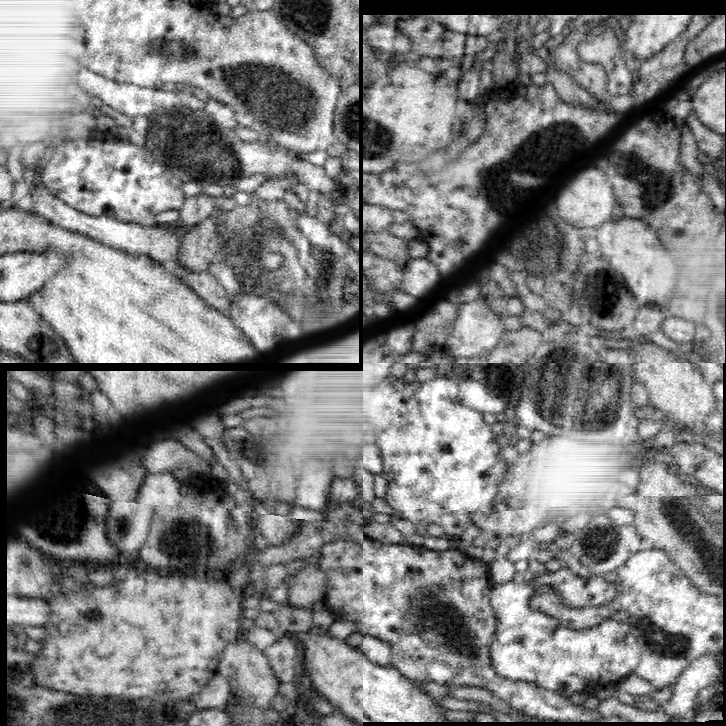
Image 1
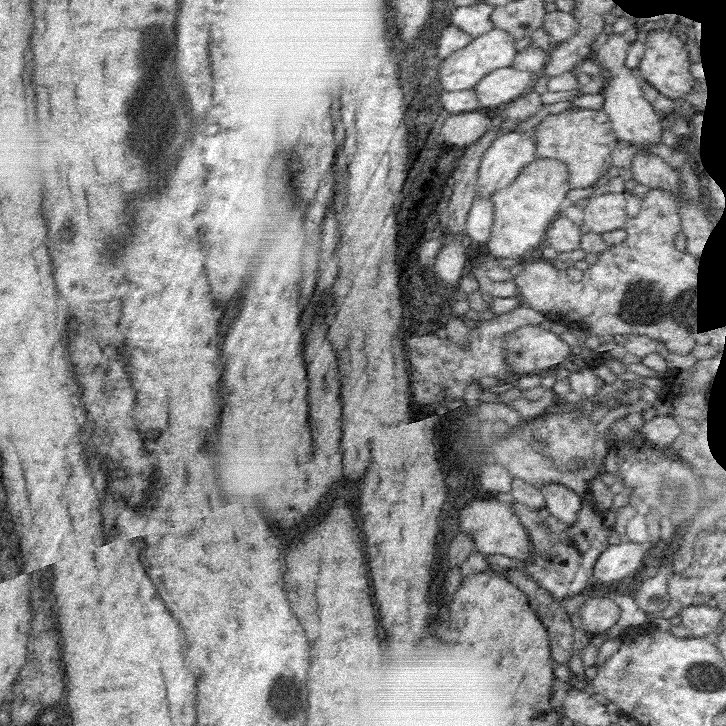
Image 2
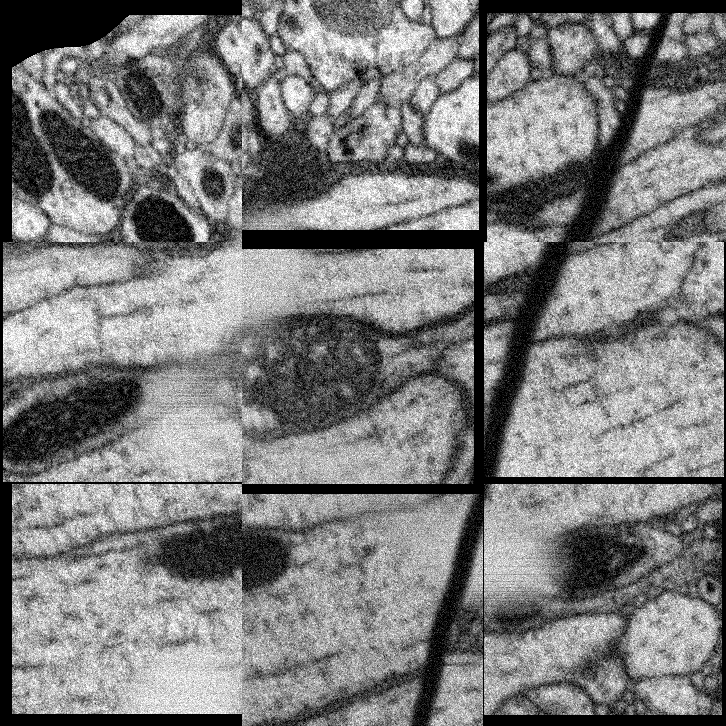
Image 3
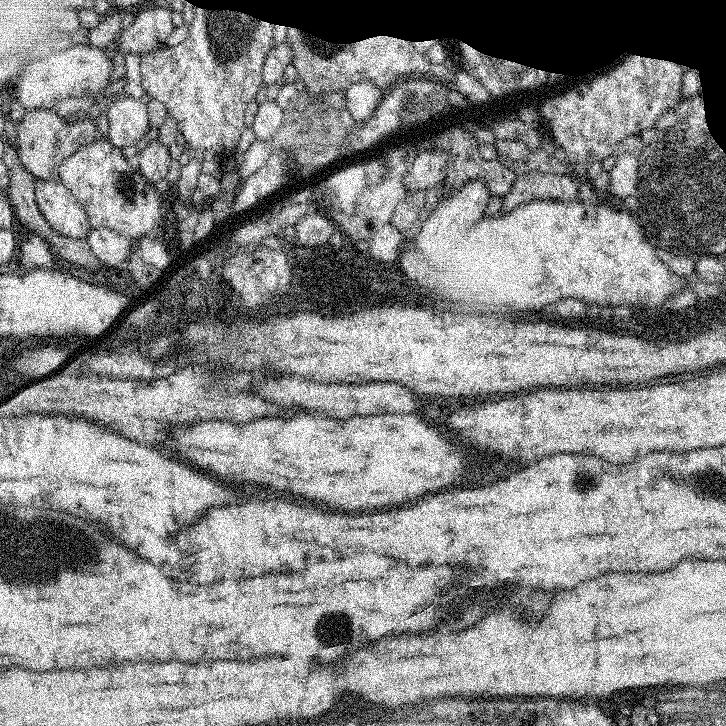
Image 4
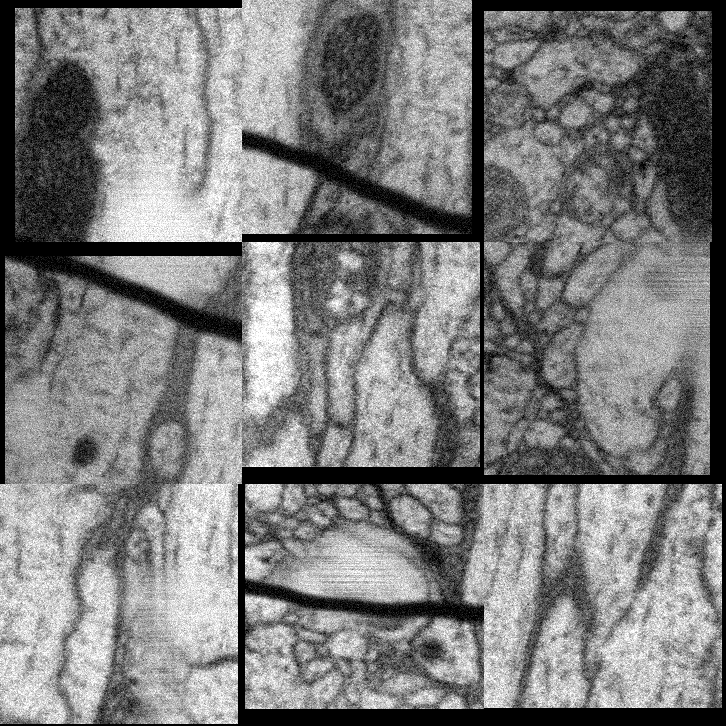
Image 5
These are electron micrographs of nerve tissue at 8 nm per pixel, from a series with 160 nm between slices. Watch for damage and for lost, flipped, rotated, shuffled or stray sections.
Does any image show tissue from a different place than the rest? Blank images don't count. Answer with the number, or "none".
1

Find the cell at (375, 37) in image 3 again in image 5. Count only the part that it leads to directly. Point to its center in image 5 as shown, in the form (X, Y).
(506, 188)

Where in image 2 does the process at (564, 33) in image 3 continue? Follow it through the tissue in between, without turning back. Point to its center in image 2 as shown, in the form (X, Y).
(552, 613)

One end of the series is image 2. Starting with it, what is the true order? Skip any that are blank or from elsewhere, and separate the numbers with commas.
2, 4, 5, 3

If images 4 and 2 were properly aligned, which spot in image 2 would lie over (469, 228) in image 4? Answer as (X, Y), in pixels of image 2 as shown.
(526, 569)

